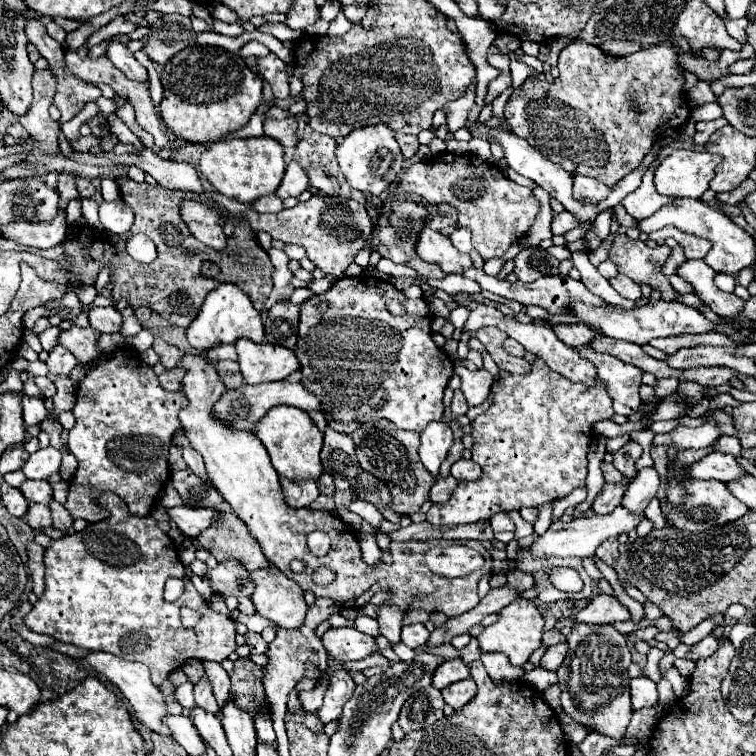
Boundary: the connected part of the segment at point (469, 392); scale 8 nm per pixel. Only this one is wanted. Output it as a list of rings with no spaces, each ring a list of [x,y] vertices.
[[[455,362],[455,374],[461,378],[461,392],[465,394],[465,400],[469,406],[479,406],[489,396],[493,378],[485,368],[479,368],[475,372],[469,372],[463,364]]]

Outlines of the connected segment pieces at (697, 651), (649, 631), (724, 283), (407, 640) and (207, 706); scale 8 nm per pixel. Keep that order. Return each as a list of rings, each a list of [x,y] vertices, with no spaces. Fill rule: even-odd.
[[[709,634],[707,638],[703,638],[703,640],[697,642],[695,646],[691,646],[691,650],[689,650],[689,654],[687,654],[687,660],[697,662],[697,660],[701,660],[701,658],[709,658],[711,654],[715,654],[715,650],[717,650],[717,638],[715,638],[713,634]]]
[[[645,626],[645,628],[639,628],[639,630],[631,632],[631,634],[629,634],[629,640],[631,640],[631,642],[637,642],[637,640],[651,642],[651,640],[655,638],[655,634],[657,634],[657,632],[659,632],[659,630],[657,630],[655,626]]]
[[[717,274],[715,276],[715,284],[717,284],[717,288],[719,290],[723,290],[723,292],[733,292],[733,288],[735,288],[735,278],[733,276],[729,276],[729,274]]]
[[[411,624],[403,628],[403,644],[407,644],[411,650],[423,646],[429,640],[429,632],[423,624]]]
[[[203,678],[199,684],[195,684],[195,704],[203,710],[209,710],[211,714],[219,712],[219,706],[215,702],[215,696],[211,692],[211,684],[207,678]]]

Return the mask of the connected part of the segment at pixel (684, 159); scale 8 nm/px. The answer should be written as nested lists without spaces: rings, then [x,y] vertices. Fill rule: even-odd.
[[[673,150],[665,156],[655,170],[655,188],[663,196],[685,196],[685,198],[701,198],[701,194],[709,188],[709,182],[715,176],[715,166],[721,162],[721,156],[709,152],[691,152],[691,150]]]

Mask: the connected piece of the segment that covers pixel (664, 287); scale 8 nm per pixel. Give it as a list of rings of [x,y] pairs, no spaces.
[[[617,234],[609,250],[609,258],[617,264],[619,274],[629,276],[637,284],[649,284],[661,292],[661,300],[675,300],[675,290],[667,282],[667,276],[661,274],[661,266],[669,256],[669,246],[649,248],[641,240],[629,240],[627,236]]]

